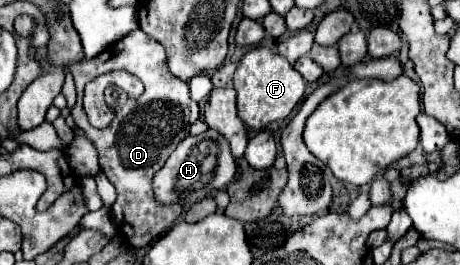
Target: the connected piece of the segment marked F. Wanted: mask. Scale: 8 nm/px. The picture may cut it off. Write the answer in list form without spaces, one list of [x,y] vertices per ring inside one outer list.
[[[253,47],[247,51],[233,75],[233,85],[237,91],[237,111],[249,129],[261,131],[273,121],[283,121],[291,115],[295,105],[305,95],[305,79],[295,71],[295,67],[281,55],[267,47]]]

